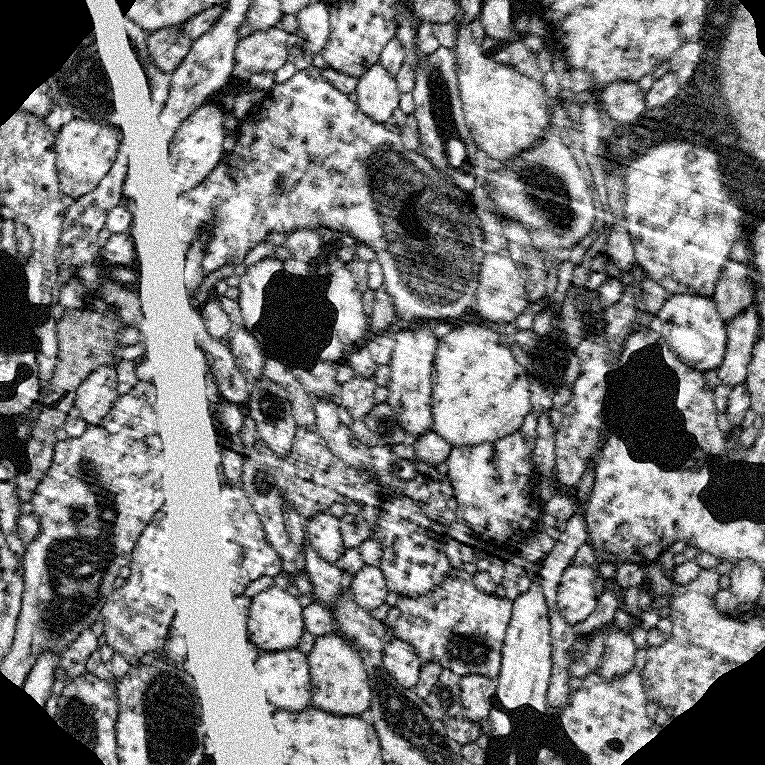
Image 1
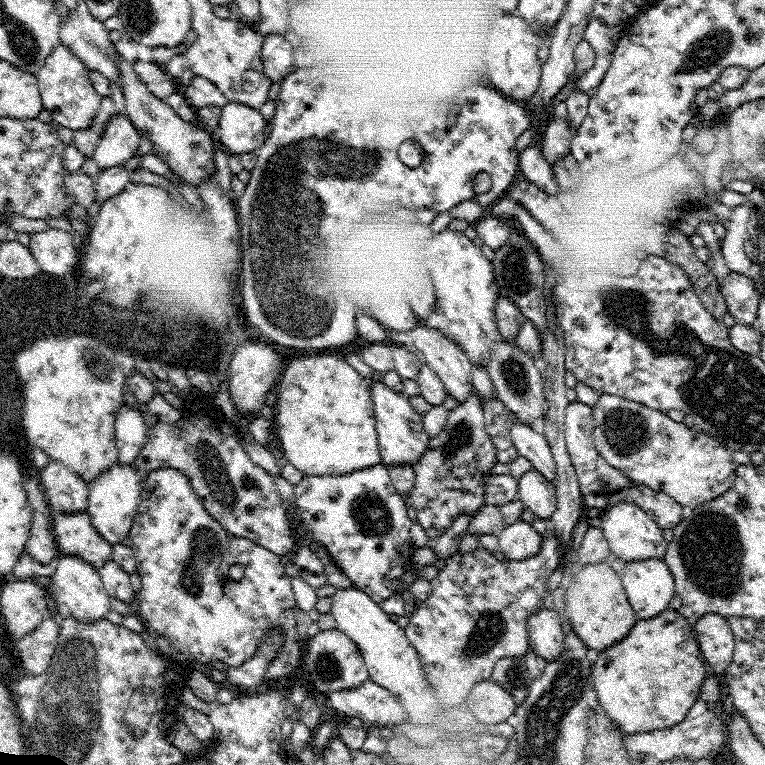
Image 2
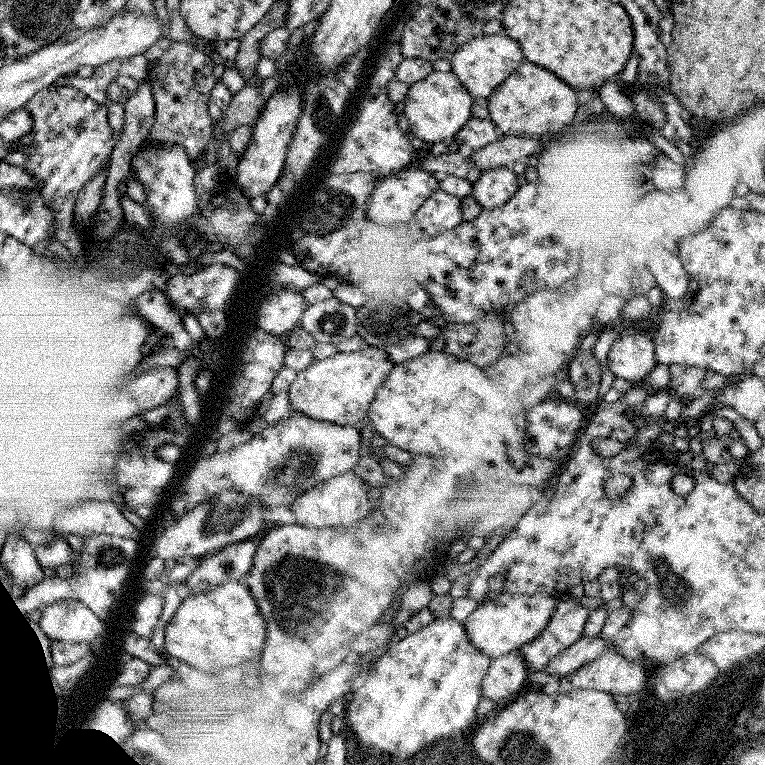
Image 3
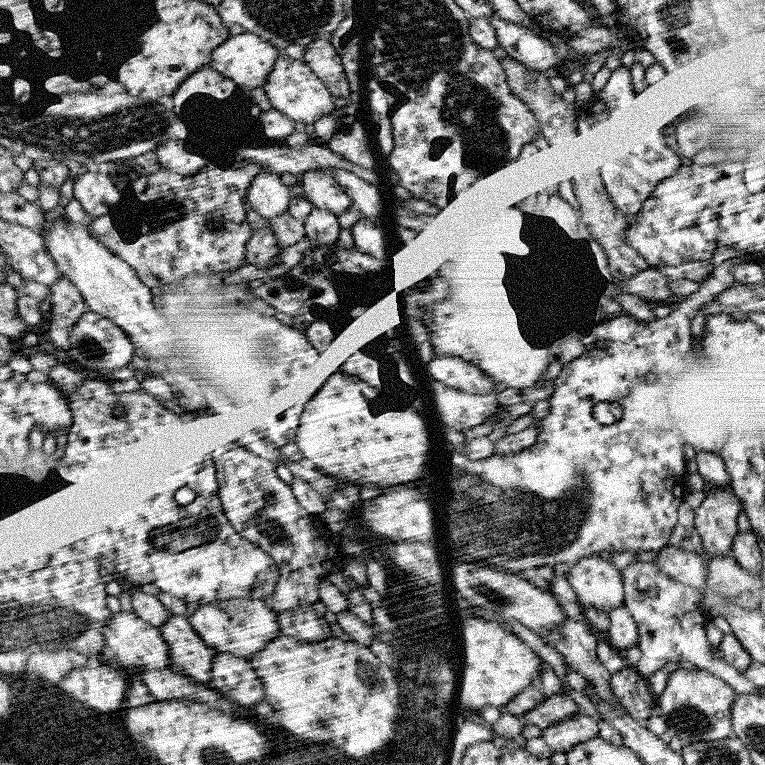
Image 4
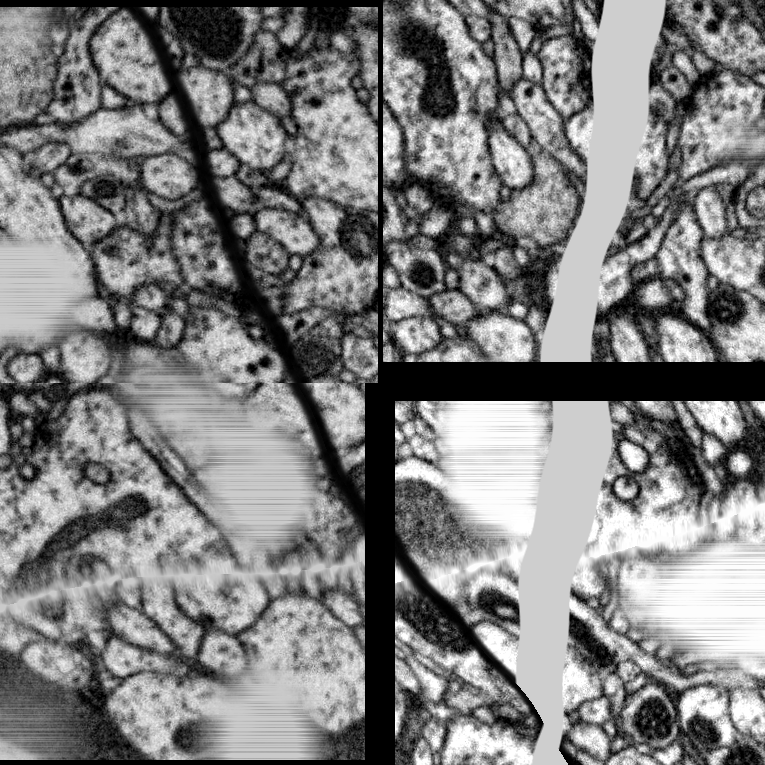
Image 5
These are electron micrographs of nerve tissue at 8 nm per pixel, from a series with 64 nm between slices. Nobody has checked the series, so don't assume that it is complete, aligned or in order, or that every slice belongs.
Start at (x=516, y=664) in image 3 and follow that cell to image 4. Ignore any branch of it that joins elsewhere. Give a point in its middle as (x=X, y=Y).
(x=235, y=677)

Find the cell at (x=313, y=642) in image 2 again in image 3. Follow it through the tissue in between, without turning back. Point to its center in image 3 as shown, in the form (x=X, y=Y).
(x=632, y=358)

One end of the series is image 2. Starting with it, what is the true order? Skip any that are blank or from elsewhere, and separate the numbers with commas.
2, 4, 1, 5, 3

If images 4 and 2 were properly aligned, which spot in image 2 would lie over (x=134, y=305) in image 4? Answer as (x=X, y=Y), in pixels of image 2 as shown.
(x=383, y=639)

